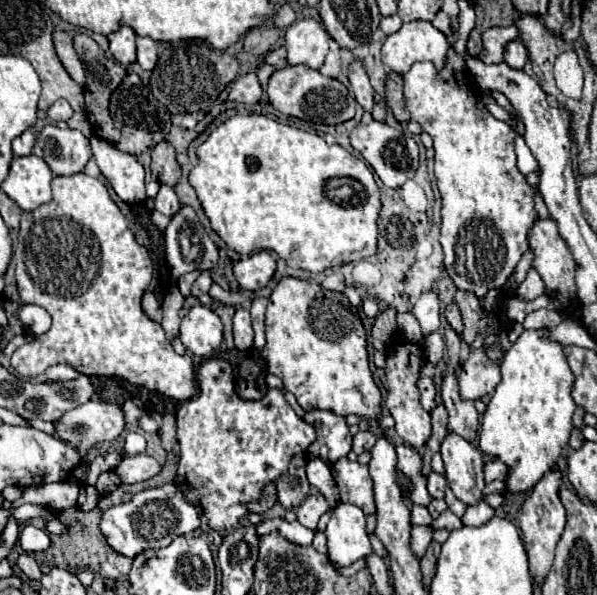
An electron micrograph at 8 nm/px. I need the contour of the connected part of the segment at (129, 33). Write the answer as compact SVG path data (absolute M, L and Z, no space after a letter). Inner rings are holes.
M122 24L116 32L112 32L108 36L110 40L110 52L114 54L114 58L122 64L122 66L128 66L136 60L136 46L134 46L134 30L126 24Z

